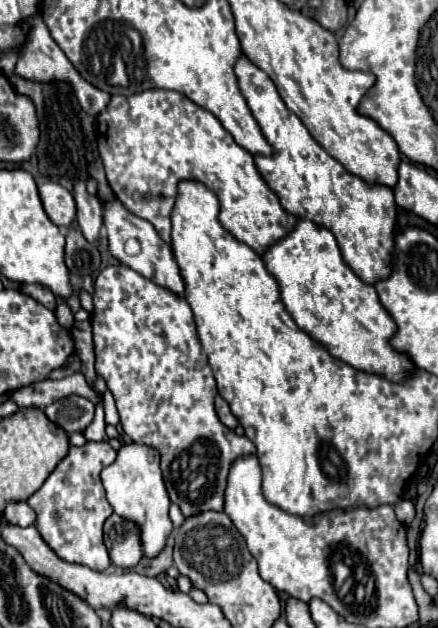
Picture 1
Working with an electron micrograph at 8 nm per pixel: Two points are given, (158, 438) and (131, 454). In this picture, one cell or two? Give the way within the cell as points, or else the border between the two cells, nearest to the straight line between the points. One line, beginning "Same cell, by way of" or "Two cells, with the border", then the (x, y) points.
Two cells, with the border (134, 442), (141, 443), (142, 445), (148, 447), (153, 447), (160, 454), (161, 472), (171, 502)

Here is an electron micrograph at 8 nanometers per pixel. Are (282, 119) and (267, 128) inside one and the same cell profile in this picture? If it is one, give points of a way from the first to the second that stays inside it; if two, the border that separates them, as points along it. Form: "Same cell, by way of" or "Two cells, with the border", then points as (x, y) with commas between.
Same cell, by way of (274, 124)

